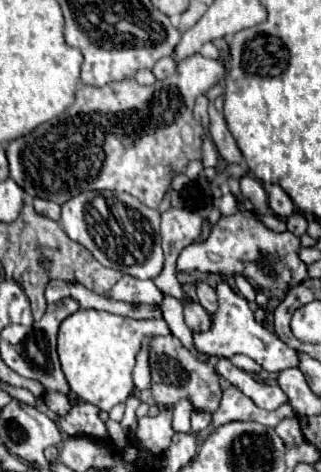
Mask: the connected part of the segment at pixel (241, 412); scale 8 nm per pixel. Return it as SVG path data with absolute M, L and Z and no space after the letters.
M231 385L223 391L221 405L213 413L213 425L219 427L219 425L225 425L229 421L255 421L255 423L261 423L267 427L275 427L281 419L293 417L293 415L297 415L297 413L289 403L281 405L275 411L259 409L249 397L245 397L237 387Z

